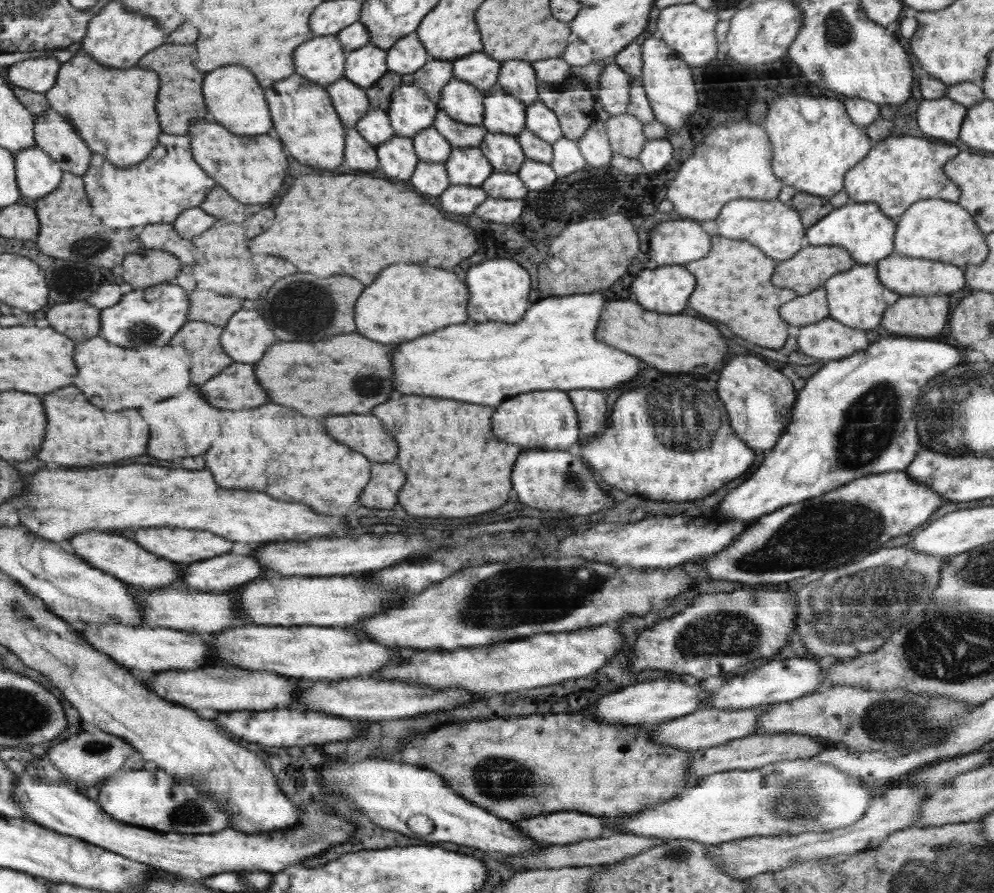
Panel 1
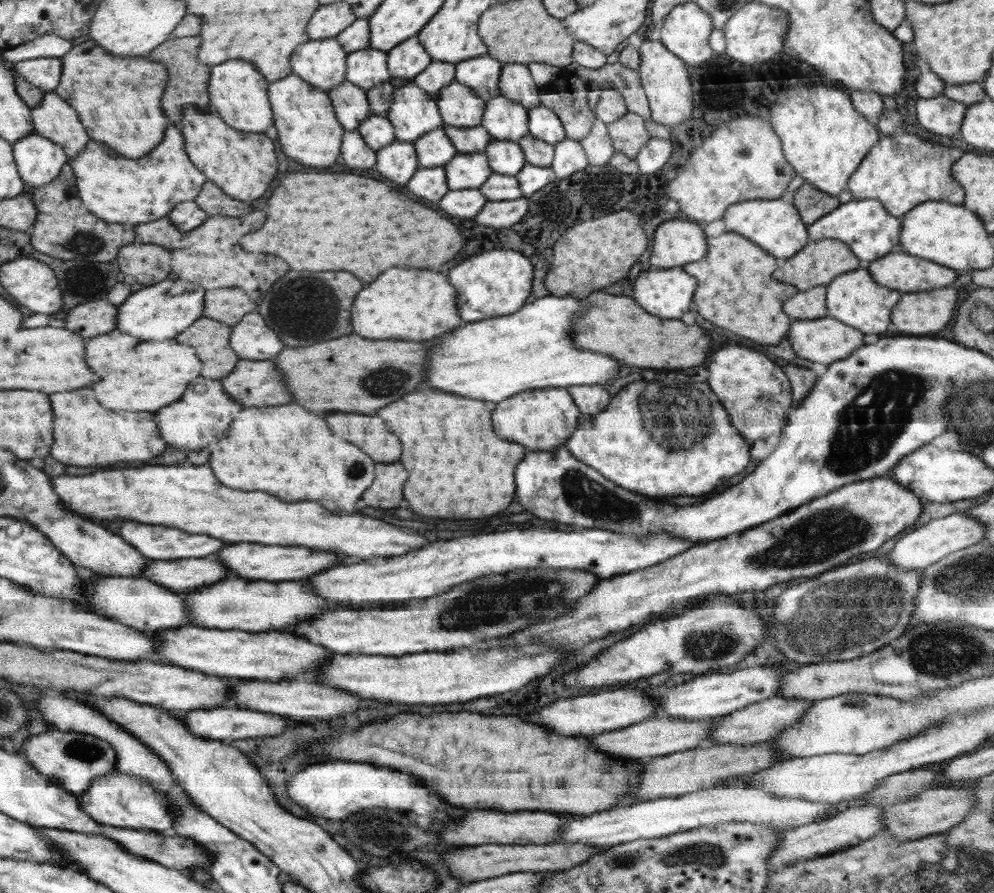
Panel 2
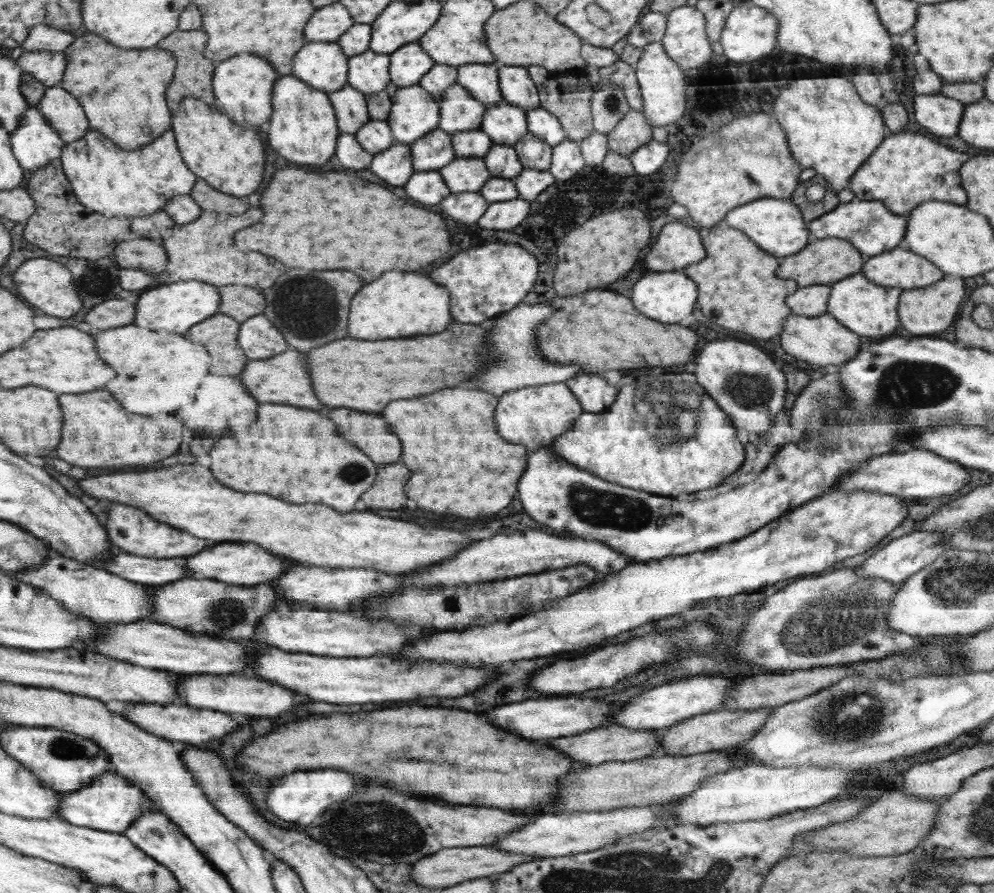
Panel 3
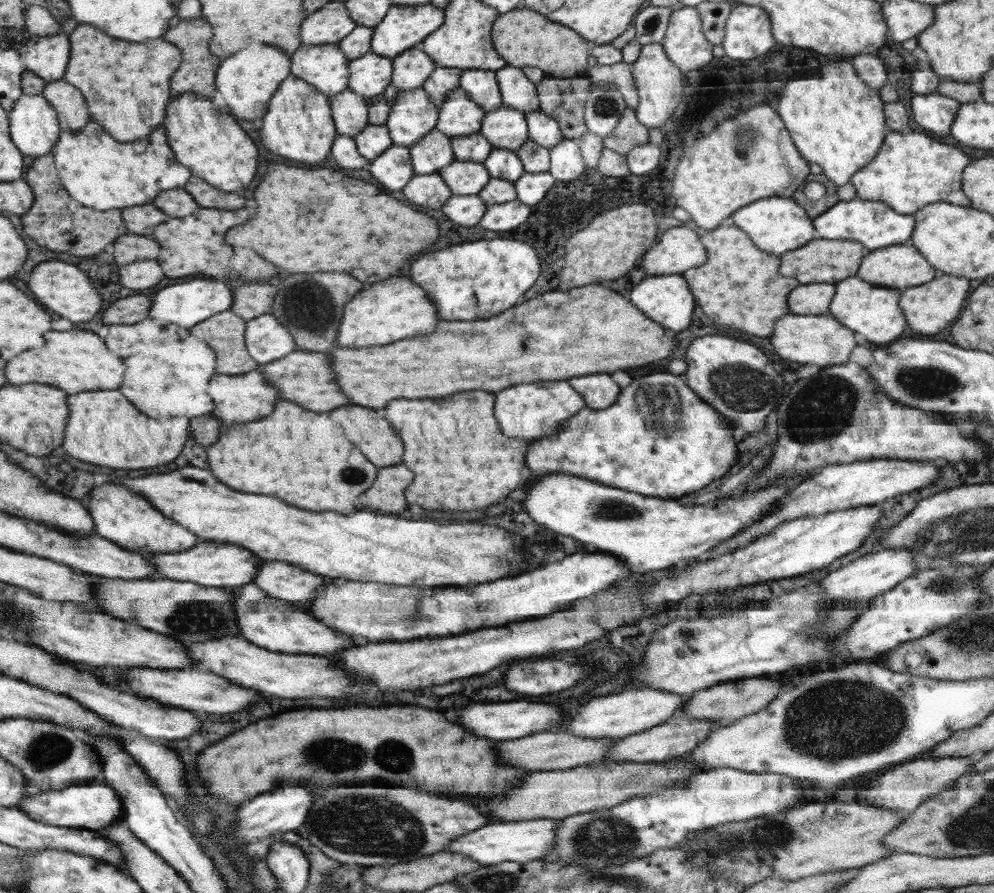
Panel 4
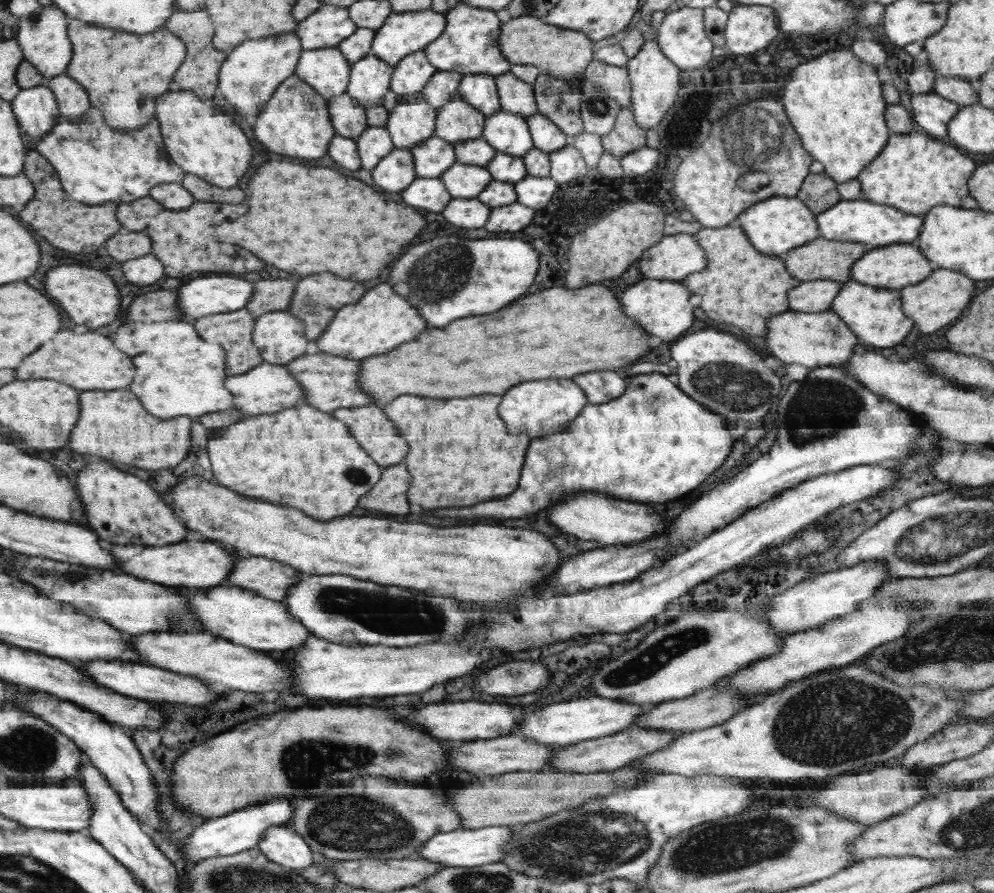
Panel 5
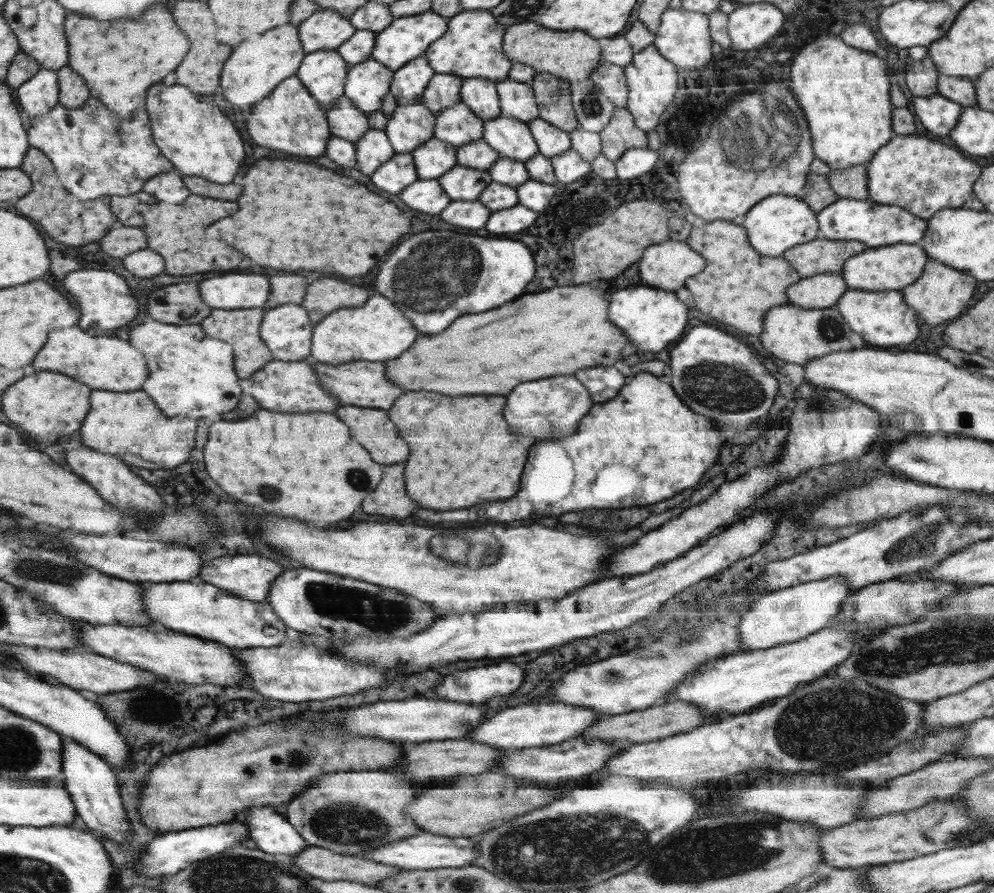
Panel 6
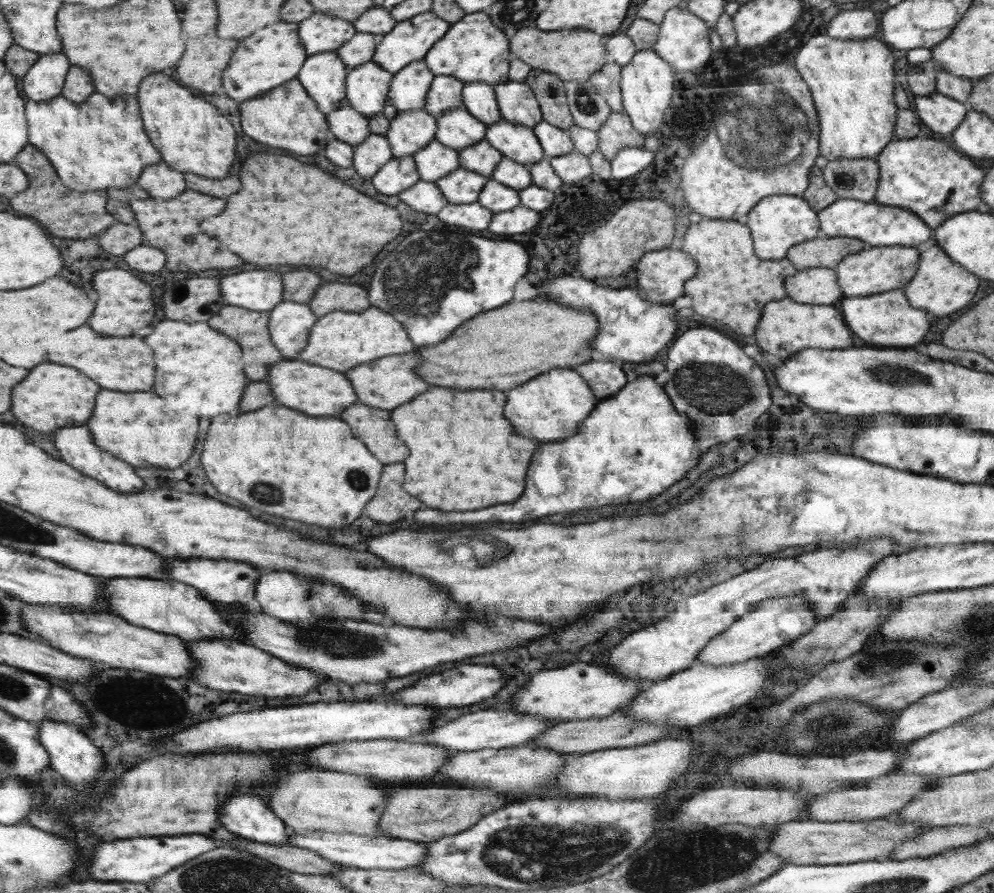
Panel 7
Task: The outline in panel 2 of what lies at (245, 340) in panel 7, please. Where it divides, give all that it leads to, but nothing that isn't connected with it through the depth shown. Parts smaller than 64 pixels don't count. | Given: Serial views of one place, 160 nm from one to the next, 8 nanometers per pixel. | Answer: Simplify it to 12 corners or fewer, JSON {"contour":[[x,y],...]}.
{"contour":[[203,316],[176,342],[194,347],[219,380],[241,358],[229,345],[233,327]]}

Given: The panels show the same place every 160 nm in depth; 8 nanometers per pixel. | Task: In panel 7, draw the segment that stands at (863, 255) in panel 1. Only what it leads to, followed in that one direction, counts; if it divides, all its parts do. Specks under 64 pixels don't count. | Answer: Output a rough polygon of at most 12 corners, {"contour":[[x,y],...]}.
{"contour":[[838,199],[820,237],[916,247],[930,226],[906,208]]}

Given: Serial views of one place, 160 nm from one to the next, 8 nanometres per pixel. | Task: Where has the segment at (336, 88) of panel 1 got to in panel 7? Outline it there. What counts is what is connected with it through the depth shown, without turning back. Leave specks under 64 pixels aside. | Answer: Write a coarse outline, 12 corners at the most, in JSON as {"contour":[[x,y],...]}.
{"contour":[[348,102],[328,114],[335,138],[353,146],[371,134]]}

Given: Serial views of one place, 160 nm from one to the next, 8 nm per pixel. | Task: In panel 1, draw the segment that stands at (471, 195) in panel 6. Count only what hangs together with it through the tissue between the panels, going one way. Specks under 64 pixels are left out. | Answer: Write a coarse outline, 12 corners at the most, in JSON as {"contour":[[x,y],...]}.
{"contour":[[479,147],[453,149],[450,182],[480,186],[494,166]]}

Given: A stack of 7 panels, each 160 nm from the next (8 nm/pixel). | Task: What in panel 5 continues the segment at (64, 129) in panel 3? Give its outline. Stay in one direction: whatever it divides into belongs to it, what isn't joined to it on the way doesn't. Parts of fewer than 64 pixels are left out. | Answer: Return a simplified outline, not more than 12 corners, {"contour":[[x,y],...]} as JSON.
{"contour":[[66,73],[52,79],[65,118],[80,122],[92,107],[80,82]]}

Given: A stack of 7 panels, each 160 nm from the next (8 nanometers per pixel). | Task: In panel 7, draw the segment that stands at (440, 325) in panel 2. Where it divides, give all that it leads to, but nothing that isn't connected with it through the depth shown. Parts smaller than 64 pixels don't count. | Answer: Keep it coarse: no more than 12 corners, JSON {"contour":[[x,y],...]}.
{"contour":[[388,311],[321,316],[298,360],[343,373],[414,342]]}

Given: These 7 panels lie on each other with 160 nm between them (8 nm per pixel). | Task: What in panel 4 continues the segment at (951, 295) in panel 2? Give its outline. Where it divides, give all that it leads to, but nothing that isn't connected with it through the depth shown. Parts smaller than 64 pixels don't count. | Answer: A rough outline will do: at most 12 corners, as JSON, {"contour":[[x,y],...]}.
{"contour":[[940,276],[908,287],[910,328],[936,334],[960,312],[970,282]]}

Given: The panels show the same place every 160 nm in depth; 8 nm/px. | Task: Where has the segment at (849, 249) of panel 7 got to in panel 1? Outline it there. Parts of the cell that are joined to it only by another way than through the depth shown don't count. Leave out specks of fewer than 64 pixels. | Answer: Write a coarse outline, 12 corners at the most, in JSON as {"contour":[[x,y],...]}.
{"contour":[[806,246],[780,262],[772,284],[820,289],[857,261],[842,246]]}

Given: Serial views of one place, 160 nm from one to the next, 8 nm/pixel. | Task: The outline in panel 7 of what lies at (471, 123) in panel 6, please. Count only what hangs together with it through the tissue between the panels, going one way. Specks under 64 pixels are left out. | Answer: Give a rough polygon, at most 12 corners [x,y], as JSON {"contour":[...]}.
{"contour":[[465,108],[438,117],[437,139],[460,151],[484,140],[486,125]]}

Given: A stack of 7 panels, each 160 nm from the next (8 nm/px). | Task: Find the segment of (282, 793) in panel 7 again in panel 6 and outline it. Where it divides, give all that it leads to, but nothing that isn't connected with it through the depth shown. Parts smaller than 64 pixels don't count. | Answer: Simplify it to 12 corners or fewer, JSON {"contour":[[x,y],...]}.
{"contour":[[379,770],[332,772],[286,818],[309,846],[356,857],[423,830],[416,792]]}

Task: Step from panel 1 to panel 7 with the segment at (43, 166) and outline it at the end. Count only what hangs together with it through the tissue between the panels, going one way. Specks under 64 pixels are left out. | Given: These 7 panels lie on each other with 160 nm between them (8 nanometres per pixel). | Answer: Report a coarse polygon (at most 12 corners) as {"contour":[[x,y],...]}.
{"contour":[[42,55],[23,81],[36,102],[61,96],[73,64]]}

